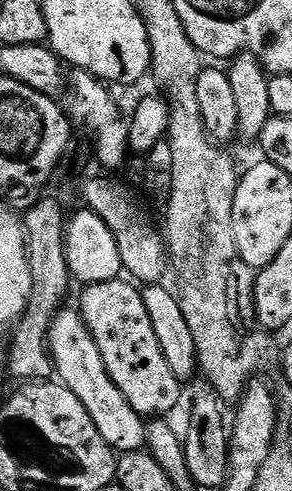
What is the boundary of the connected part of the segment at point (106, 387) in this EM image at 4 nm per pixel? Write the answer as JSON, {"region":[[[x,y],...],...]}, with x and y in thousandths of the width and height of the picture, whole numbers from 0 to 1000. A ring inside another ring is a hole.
{"region":[[[212,629],[182,648],[168,670],[168,719],[182,725],[182,752],[192,770],[223,782],[271,817],[284,817],[284,833],[325,857],[325,874],[366,898],[366,906],[404,923],[476,919],[500,908],[500,855],[449,833],[435,809],[408,800],[408,792],[380,776],[366,752],[353,743],[353,727],[325,703],[318,682],[298,668],[274,631]]]}

